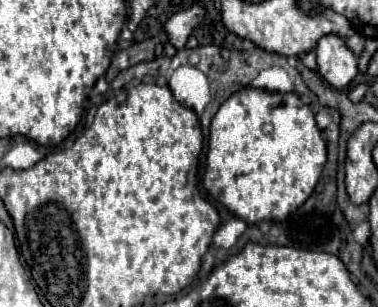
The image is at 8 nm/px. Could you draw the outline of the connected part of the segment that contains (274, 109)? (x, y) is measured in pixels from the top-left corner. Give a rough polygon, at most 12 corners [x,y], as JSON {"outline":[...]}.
{"outline":[[234,92],[204,188],[248,224],[314,192],[326,142],[296,92]]}

